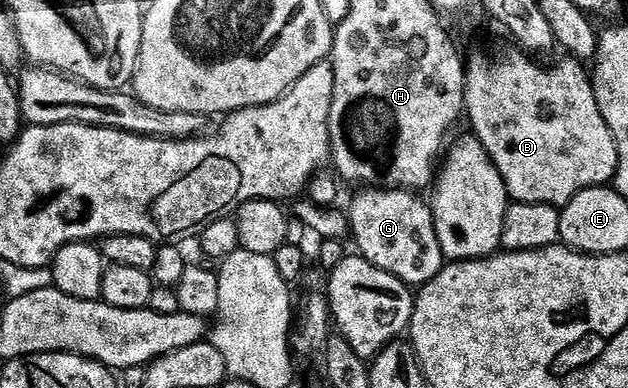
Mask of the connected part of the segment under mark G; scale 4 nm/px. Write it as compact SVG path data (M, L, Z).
M369 187L360 189L352 199L352 204L346 207L346 214L350 224L351 238L356 238L355 250L363 255L370 265L398 277L398 281L407 287L419 289L424 287L445 267L446 260L442 249L438 245L436 222L432 216L432 208L427 202L419 199L417 192L412 189L381 189Z

